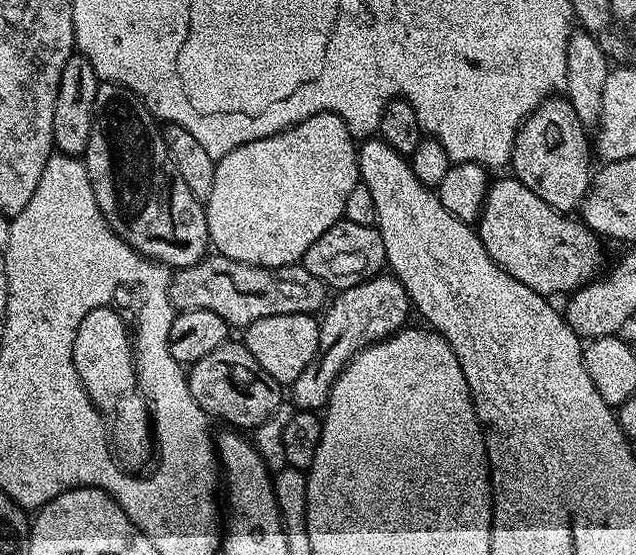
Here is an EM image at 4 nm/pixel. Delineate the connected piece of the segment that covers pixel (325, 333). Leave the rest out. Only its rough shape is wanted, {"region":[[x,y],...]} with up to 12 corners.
{"region":[[395,276],[339,291],[318,352],[290,383],[293,407],[323,411],[359,350],[405,329],[413,304]]}

